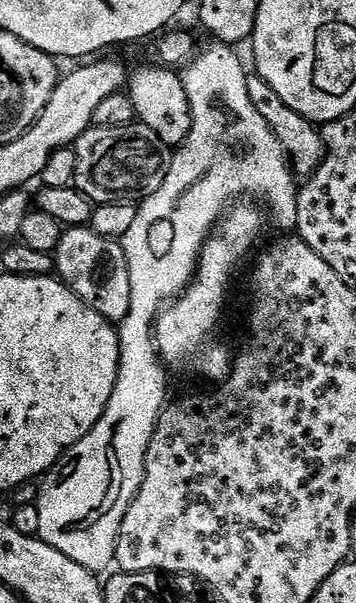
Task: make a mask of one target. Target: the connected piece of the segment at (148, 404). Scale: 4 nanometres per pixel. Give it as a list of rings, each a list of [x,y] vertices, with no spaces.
[[[209,43],[202,53],[200,50],[193,60],[184,66],[181,82],[187,91],[191,107],[191,131],[185,142],[176,146],[175,152],[170,156],[167,179],[163,179],[163,187],[159,187],[155,195],[146,197],[137,205],[135,220],[131,222],[127,235],[120,238],[127,259],[127,271],[131,275],[131,307],[127,311],[127,319],[123,319],[116,326],[121,358],[115,391],[99,423],[95,423],[88,435],[79,439],[79,443],[72,445],[53,464],[53,468],[44,474],[39,485],[35,504],[39,511],[41,540],[55,547],[55,551],[63,551],[67,559],[75,559],[75,563],[94,571],[102,571],[101,569],[114,564],[119,527],[123,523],[123,515],[127,515],[127,507],[131,507],[145,478],[147,447],[151,443],[151,435],[155,431],[159,415],[167,404],[167,366],[161,360],[155,340],[158,315],[169,302],[176,301],[193,282],[197,261],[201,258],[201,249],[234,199],[244,198],[241,197],[244,193],[258,193],[267,204],[273,205],[273,217],[285,231],[293,231],[297,227],[299,185],[295,180],[293,166],[285,156],[285,148],[281,146],[279,139],[275,139],[271,127],[267,127],[267,119],[263,119],[263,115],[255,111],[251,95],[247,95],[249,77],[241,66],[237,53],[236,48]]]

